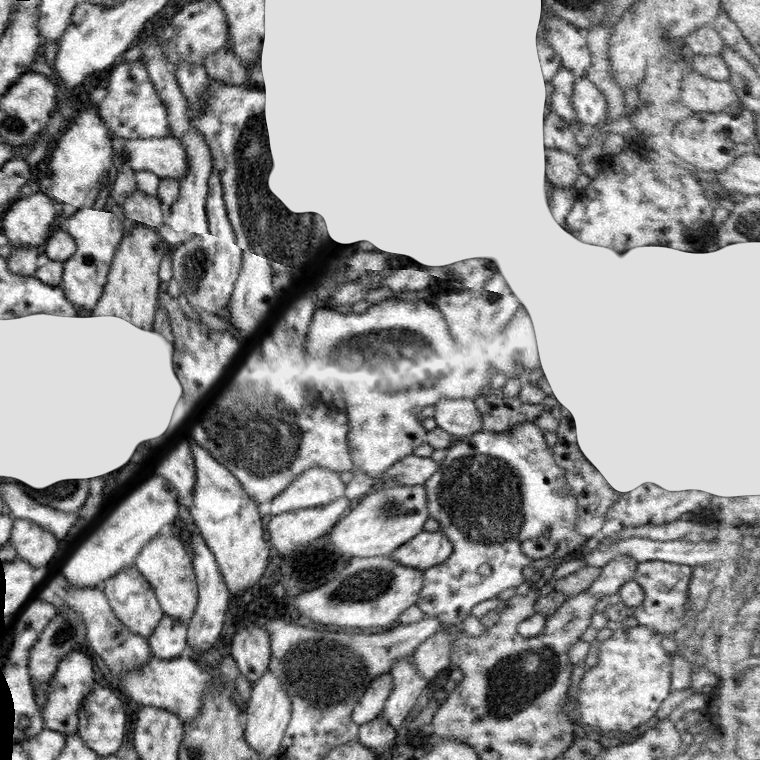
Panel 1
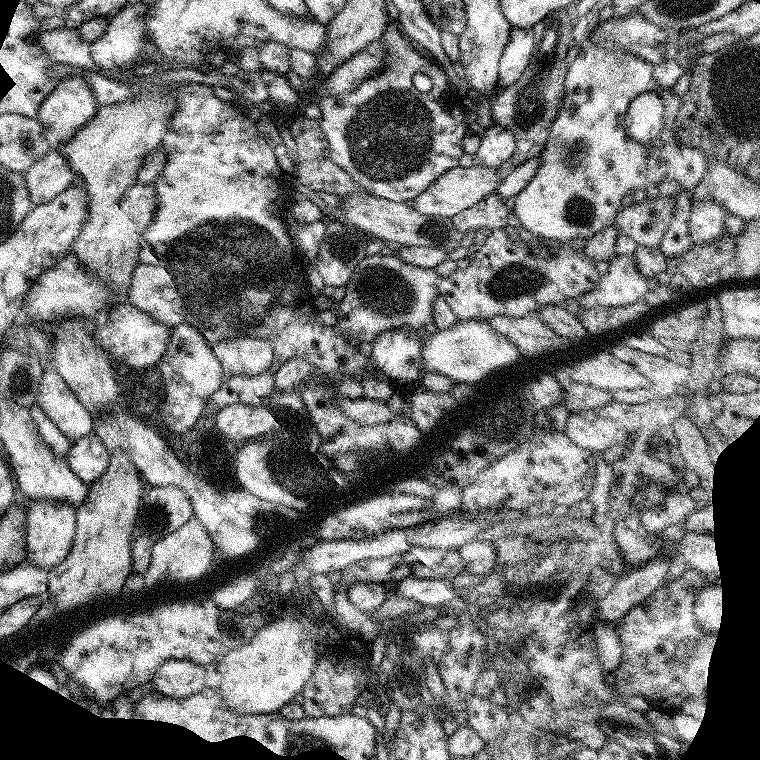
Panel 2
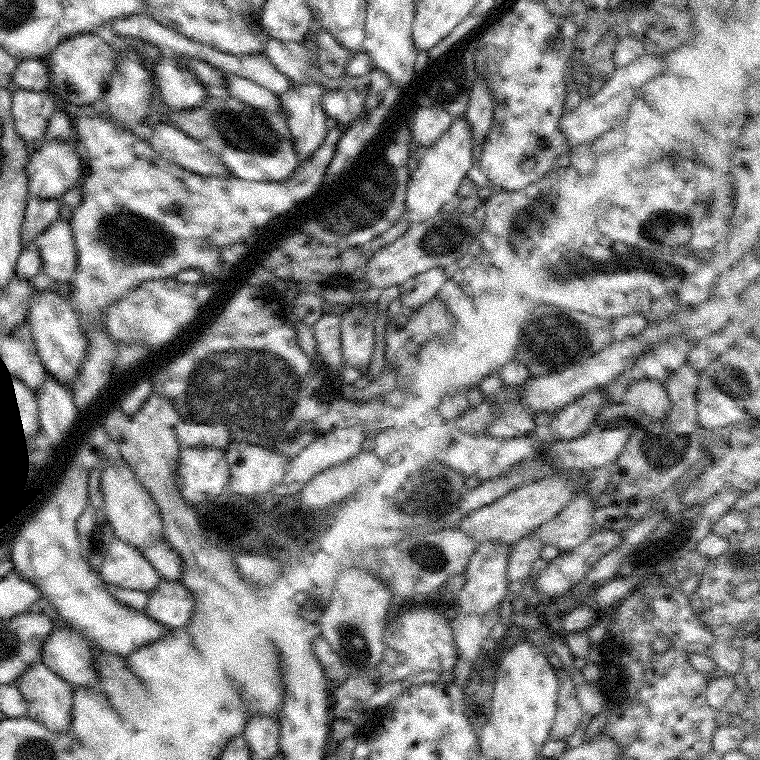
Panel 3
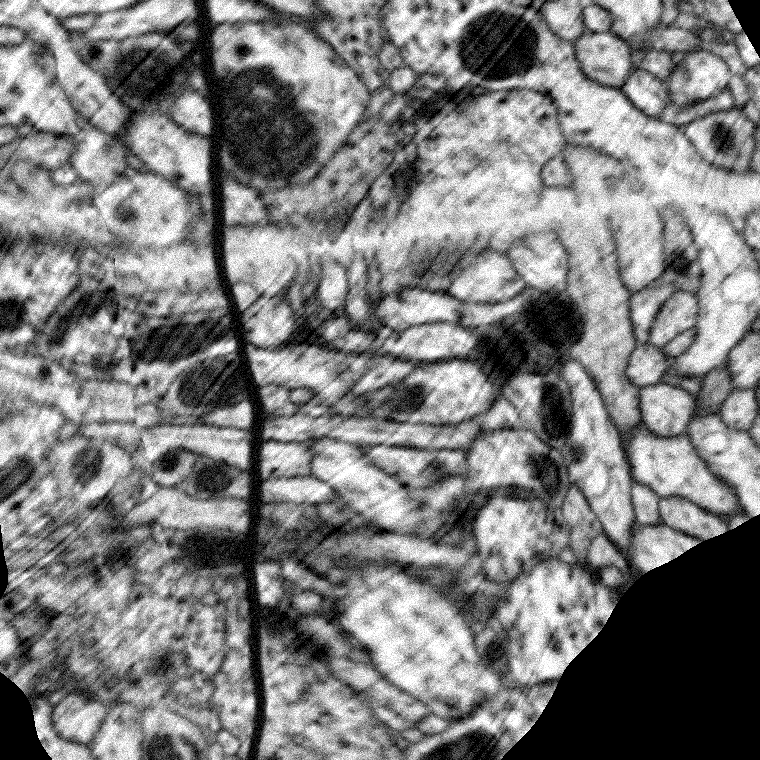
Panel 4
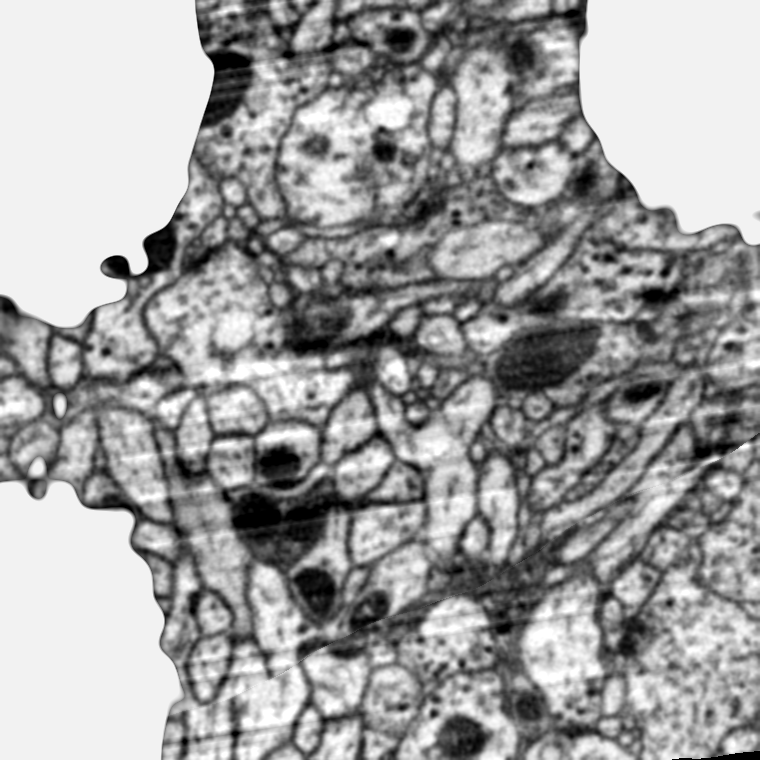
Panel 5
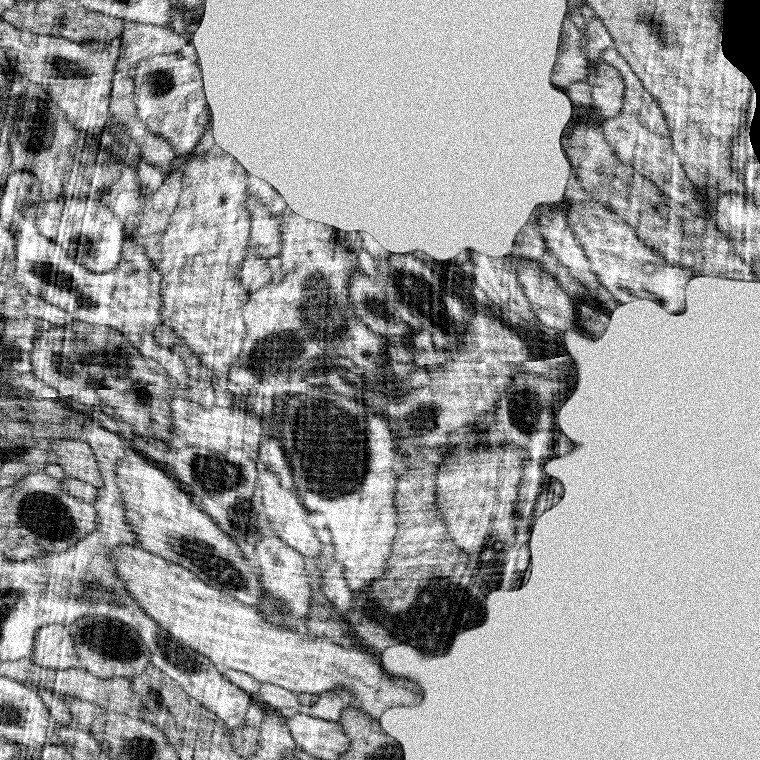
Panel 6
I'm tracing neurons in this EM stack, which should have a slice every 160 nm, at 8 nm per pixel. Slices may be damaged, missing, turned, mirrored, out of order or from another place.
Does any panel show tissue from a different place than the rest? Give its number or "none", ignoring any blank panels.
6

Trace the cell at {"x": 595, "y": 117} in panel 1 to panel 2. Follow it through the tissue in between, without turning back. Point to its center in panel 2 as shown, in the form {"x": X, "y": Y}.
{"x": 706, "y": 221}

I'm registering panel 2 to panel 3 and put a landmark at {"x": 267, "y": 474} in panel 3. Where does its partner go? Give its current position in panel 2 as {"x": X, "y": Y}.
{"x": 208, "y": 370}

